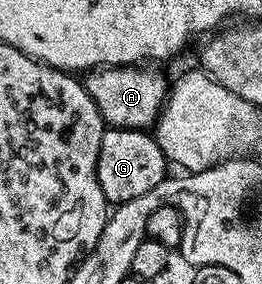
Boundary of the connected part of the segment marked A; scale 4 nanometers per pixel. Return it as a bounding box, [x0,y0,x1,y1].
[85,65,168,131]

